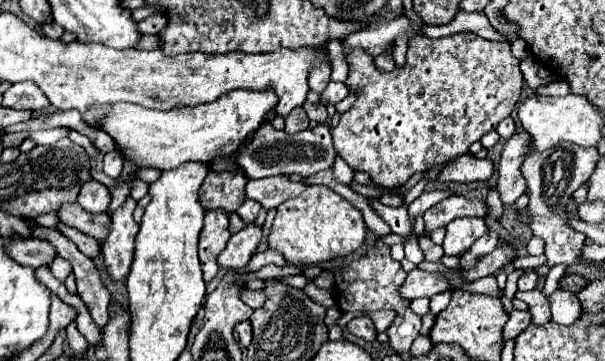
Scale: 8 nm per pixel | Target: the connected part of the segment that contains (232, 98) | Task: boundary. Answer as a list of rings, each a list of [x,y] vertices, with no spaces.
[[[235,90],[211,104],[199,104],[195,108],[171,108],[171,110],[149,110],[137,104],[119,102],[91,106],[83,120],[105,130],[127,154],[127,158],[137,166],[171,170],[189,160],[211,162],[215,156],[231,156],[249,132],[257,130],[265,120],[267,110],[277,104],[277,96],[271,90],[249,92]]]

